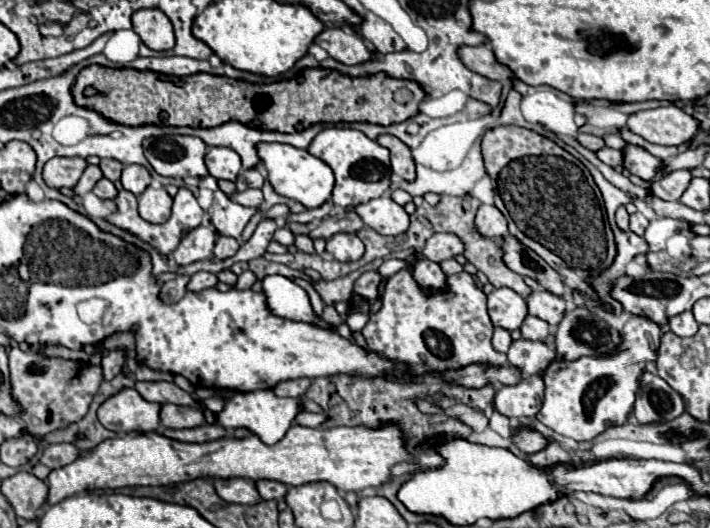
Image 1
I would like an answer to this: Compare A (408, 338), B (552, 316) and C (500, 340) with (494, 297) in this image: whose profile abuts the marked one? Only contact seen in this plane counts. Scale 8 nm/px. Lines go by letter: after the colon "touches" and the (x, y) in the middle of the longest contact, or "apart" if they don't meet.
A: touches (488, 312)
B: touches (527, 307)
C: touches (503, 328)

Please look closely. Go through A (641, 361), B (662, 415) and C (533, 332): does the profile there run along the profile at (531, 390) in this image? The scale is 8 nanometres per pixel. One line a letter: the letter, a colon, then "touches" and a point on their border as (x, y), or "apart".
A: touches (543, 396)
B: apart
C: apart

